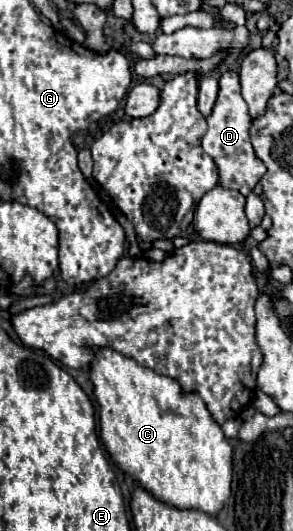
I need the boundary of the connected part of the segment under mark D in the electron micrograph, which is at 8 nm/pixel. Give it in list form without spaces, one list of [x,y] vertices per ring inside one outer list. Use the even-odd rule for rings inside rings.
[[[226,72],[220,76],[220,92],[212,108],[212,114],[208,116],[208,132],[202,138],[202,148],[208,156],[212,156],[212,160],[218,166],[220,184],[226,188],[234,188],[244,196],[248,196],[254,190],[254,186],[266,172],[264,162],[254,154],[250,144],[250,114],[240,94],[238,74],[234,72]]]

